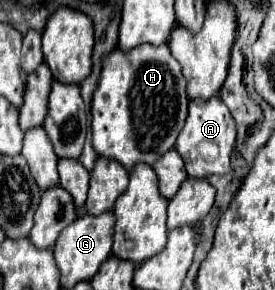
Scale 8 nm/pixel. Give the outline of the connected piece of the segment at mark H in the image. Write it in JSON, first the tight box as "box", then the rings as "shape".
{"box":[91,44,187,172],"shape":[[[143,44],[129,52],[115,48],[103,56],[101,78],[91,102],[93,148],[99,156],[119,160],[127,172],[137,162],[153,166],[157,158],[173,148],[187,118],[187,104],[185,78],[167,44]]]}

